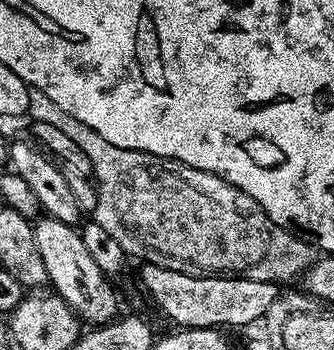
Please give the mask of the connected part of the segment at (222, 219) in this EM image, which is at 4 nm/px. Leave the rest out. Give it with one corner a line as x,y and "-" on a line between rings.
30,88
27,116
32,121
50,123
60,128
69,139
78,143
78,147
82,147
86,159
90,159
96,187
94,220
118,241
129,258
137,257
137,262
166,267
170,271
182,271
186,275
241,277
277,283
294,280
312,264
314,249
303,236
274,223
274,219
262,211
257,201
226,183
224,178
169,157
155,157
126,147
114,147
114,143
106,143
98,131
90,131
90,127
86,127
86,123
78,123
74,115
66,115
58,103
37,89

